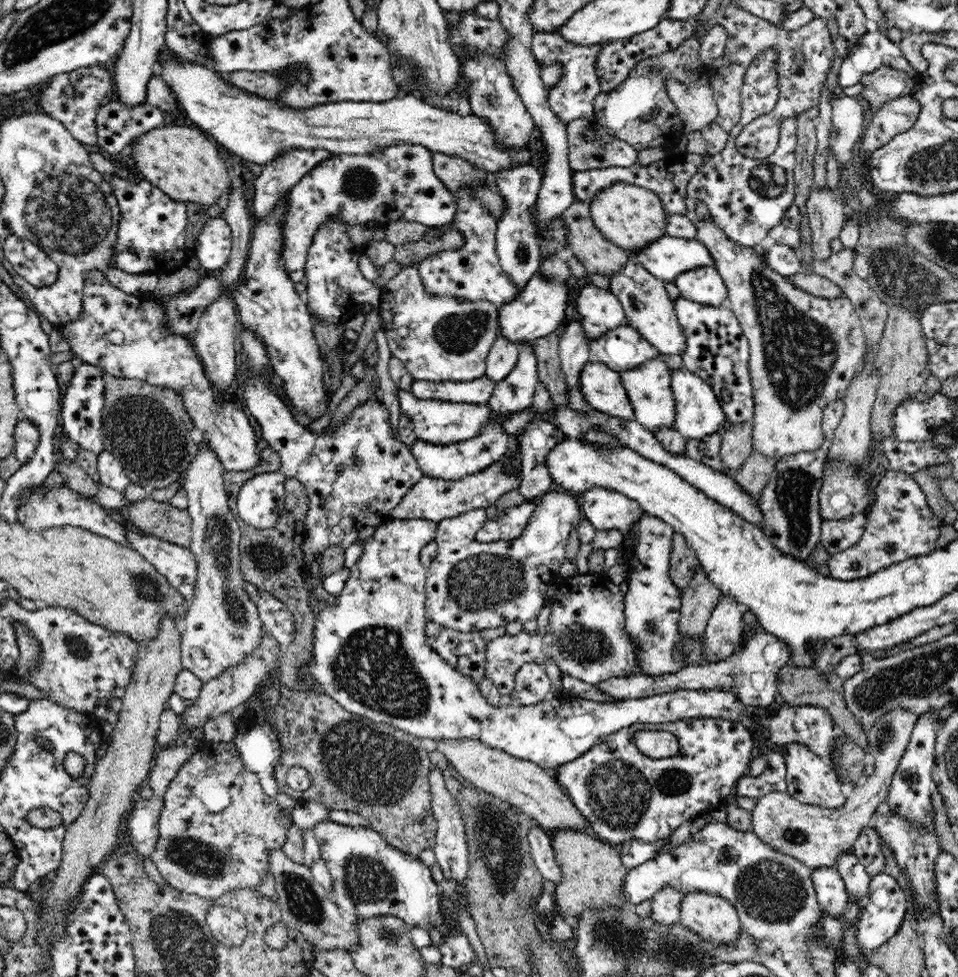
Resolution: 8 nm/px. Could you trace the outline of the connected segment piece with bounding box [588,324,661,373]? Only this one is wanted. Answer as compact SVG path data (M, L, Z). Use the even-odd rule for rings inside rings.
M626 324L600 339L588 339L588 344L591 359L606 364L618 373L639 368L661 355L648 340L643 339L634 328Z

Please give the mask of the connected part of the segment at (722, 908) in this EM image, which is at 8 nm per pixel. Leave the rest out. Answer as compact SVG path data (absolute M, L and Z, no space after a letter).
M707 892L683 895L679 925L718 946L734 946L741 928L739 915L732 904Z

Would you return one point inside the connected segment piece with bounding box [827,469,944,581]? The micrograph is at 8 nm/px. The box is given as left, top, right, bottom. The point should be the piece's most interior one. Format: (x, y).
(900, 525)

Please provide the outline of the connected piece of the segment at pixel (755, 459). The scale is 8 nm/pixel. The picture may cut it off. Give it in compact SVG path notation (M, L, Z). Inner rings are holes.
M753 448L750 458L742 464L742 468L736 472L734 479L746 494L758 501L762 490L766 488L766 484L774 472L776 462L778 460L775 458L762 456Z

